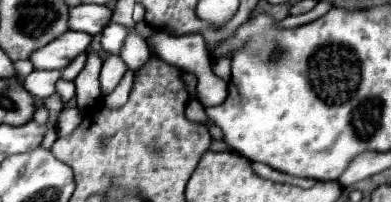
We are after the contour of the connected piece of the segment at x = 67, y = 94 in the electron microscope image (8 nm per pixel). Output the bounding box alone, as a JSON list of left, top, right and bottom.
[57,80,75,102]

